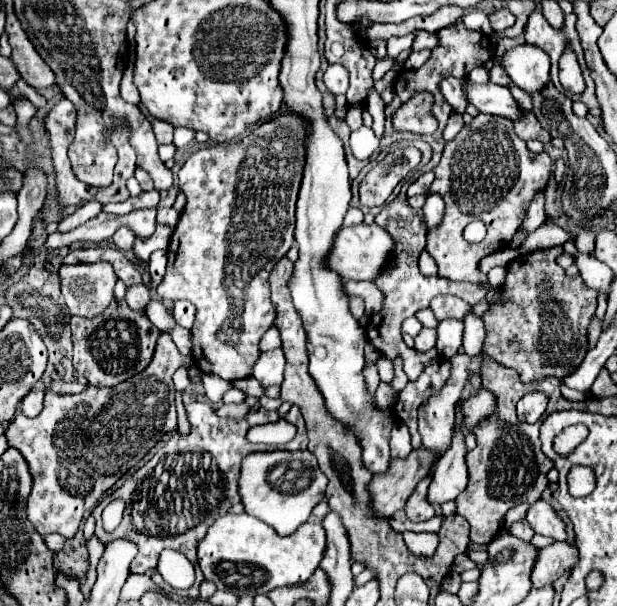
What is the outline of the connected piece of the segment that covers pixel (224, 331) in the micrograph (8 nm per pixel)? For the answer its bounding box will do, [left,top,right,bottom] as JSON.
[157,114,307,380]

